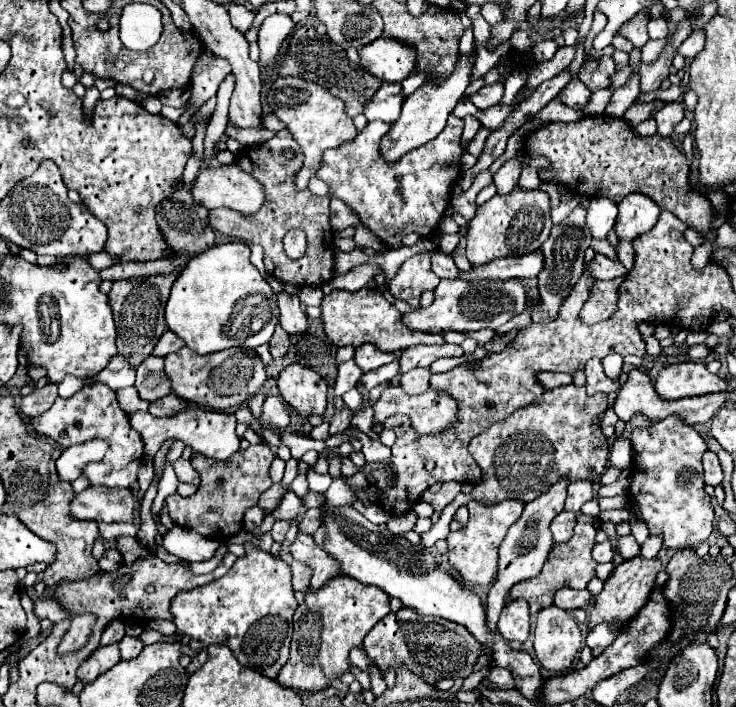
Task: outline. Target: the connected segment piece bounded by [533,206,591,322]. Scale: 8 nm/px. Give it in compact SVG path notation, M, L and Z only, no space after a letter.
M575 208L561 224L555 224L551 228L551 234L547 242L541 246L545 266L539 272L539 294L541 294L541 304L533 308L533 322L549 322L557 318L557 312L563 304L563 300L571 294L573 284L581 278L583 274L583 254L591 244L591 232L585 224L585 208Z

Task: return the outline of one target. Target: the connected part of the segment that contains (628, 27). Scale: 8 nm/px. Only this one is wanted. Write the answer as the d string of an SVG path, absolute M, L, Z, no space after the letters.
M651 2L641 8L629 22L625 22L617 34L621 34L623 38L627 38L635 48L643 48L645 42L649 40L647 36L647 22L649 22L649 16L651 16Z

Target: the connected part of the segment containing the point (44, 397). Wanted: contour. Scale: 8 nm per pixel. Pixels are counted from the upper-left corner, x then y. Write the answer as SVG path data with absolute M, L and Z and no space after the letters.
M49 382L47 386L37 388L33 394L21 398L21 412L29 418L41 416L49 406L53 406L55 398L57 398L57 384Z

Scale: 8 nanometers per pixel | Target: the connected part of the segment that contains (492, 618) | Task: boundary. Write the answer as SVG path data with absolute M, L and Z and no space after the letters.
M561 478L557 484L553 484L553 488L549 488L545 494L537 496L537 500L527 502L519 520L509 528L509 532L507 532L501 548L499 548L499 572L497 572L495 584L491 586L489 596L487 596L487 620L489 620L491 632L497 630L497 616L501 614L501 608L505 606L505 602L509 598L507 596L509 590L517 582L533 578L541 572L541 568L543 568L543 564L549 556L549 550L553 546L549 524L563 510L563 504L565 504L565 498L567 498L567 486L569 486L569 480Z

